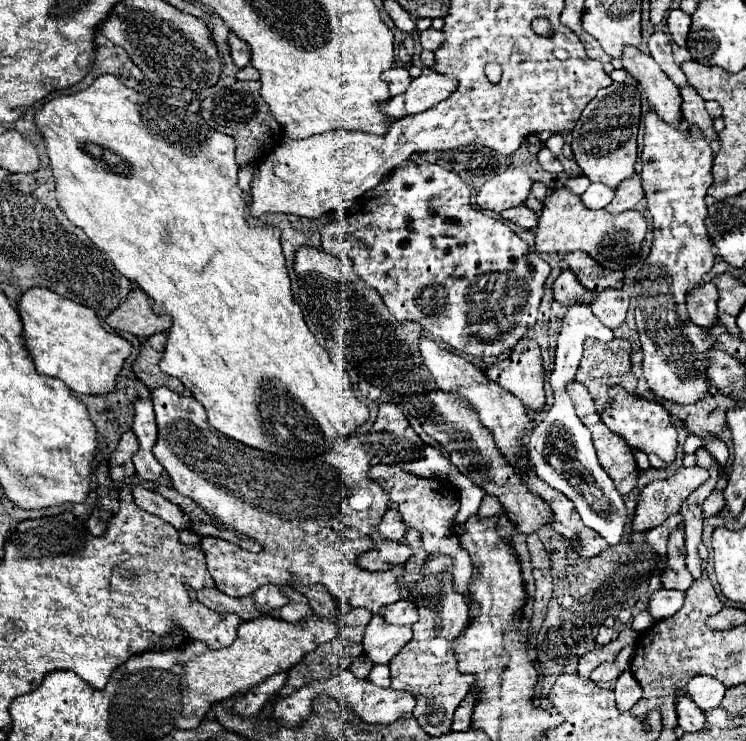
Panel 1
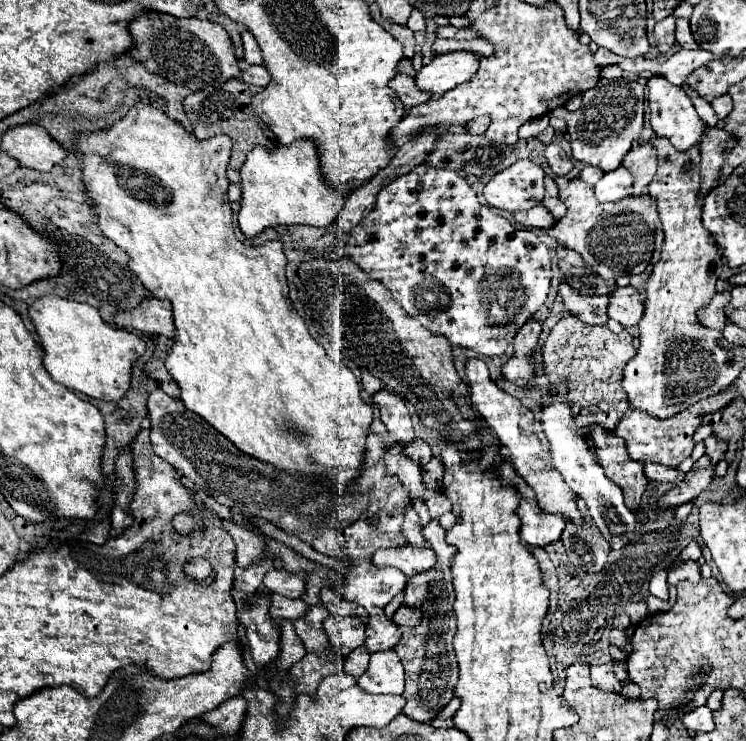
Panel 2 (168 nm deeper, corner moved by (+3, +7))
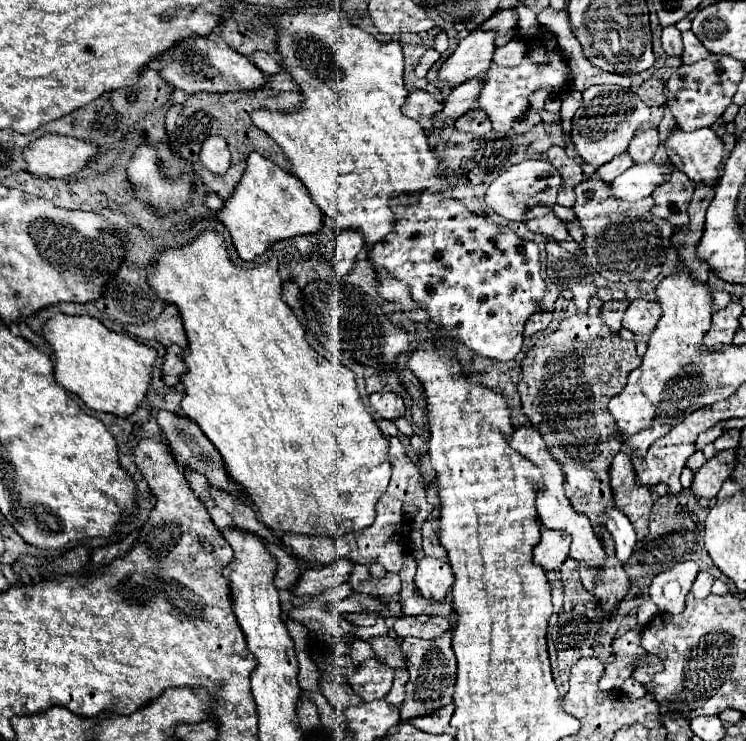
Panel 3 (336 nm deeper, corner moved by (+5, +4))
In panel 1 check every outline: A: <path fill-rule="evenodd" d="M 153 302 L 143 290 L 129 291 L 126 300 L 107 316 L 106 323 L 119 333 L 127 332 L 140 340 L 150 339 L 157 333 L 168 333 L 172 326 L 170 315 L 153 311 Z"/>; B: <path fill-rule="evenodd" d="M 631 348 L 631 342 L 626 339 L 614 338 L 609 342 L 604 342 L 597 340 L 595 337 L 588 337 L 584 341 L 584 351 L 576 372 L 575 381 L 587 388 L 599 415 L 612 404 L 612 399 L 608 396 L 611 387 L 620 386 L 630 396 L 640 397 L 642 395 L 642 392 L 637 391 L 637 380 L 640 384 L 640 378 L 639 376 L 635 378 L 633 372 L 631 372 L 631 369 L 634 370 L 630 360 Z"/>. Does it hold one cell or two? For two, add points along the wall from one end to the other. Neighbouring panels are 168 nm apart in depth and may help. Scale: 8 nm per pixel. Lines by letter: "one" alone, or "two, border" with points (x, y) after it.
A: one
B: one

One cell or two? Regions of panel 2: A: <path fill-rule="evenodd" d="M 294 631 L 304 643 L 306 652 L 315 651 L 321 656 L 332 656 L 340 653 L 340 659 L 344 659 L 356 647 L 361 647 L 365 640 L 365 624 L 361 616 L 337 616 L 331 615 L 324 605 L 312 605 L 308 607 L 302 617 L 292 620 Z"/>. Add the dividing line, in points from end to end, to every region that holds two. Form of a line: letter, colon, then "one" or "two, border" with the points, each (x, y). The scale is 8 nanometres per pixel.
A: two, border (328, 613), (323, 618), (321, 626), (322, 632), (326, 636), (327, 645), (334, 654)

